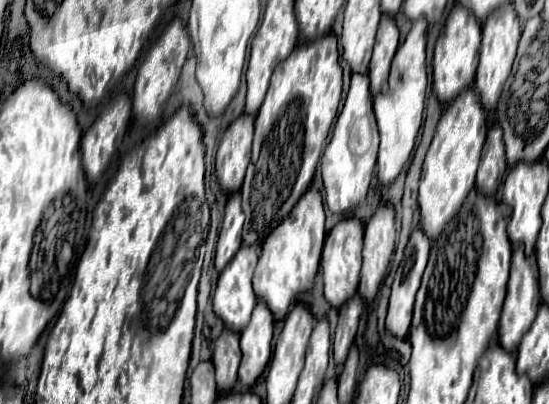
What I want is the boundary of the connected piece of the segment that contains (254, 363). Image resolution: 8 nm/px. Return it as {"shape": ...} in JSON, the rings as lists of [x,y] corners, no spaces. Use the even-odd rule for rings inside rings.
{"shape":[[[258,300],[248,326],[240,332],[242,364],[238,370],[238,380],[244,388],[248,388],[256,382],[256,378],[264,372],[264,368],[270,360],[272,330],[274,330],[274,316],[268,310],[266,302]]]}

